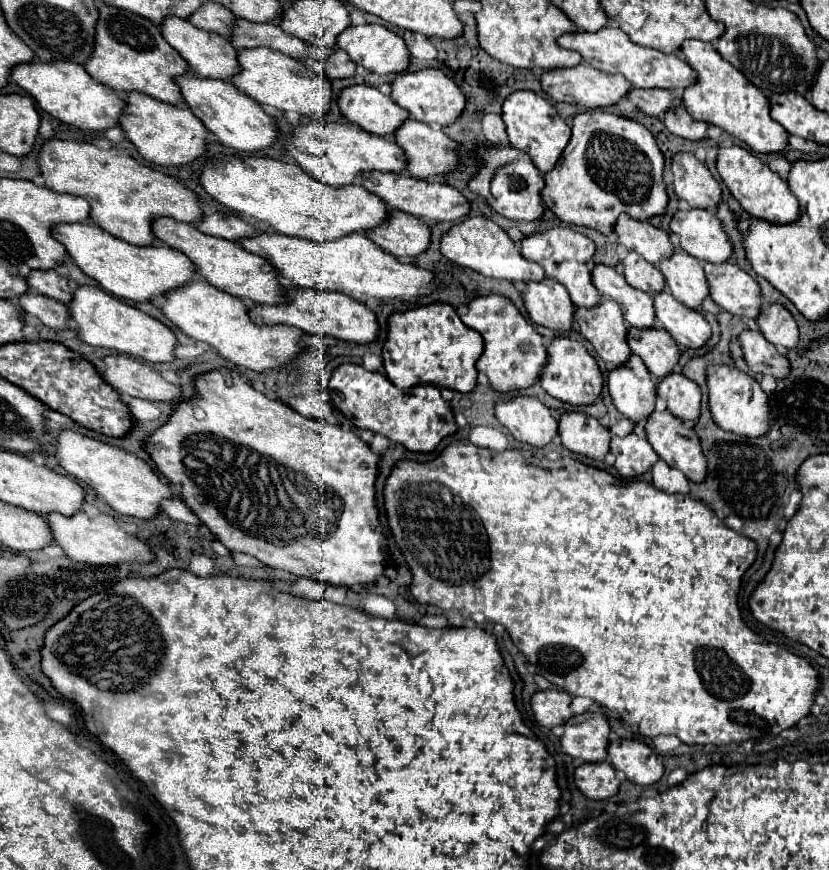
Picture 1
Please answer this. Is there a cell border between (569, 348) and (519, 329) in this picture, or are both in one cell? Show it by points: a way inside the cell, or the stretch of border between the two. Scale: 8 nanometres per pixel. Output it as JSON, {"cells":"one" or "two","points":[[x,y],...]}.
{"cells":"two","points":[[538,382],[538,378],[541,374],[542,368],[545,366],[545,363],[547,362],[547,347]]}

